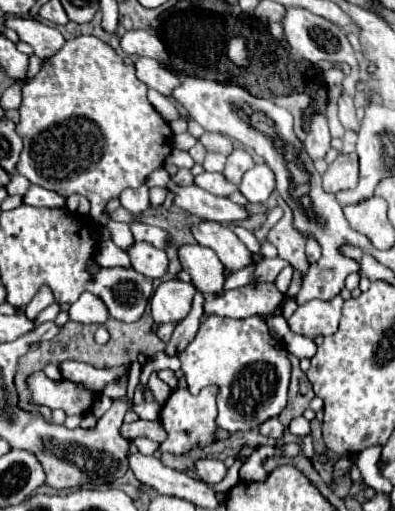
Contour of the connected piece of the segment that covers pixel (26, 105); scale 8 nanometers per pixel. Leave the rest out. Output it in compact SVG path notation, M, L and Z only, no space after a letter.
M82 35L82 37L76 37L76 39L70 39L64 43L64 47L50 59L46 59L42 63L42 69L38 75L34 75L24 87L22 87L22 107L19 107L20 121L16 125L16 131L18 135L24 139L24 151L20 155L20 163L18 163L18 173L24 175L30 183L34 185L40 185L44 189L52 189L64 197L68 195L74 195L74 193L80 193L84 195L88 201L90 201L90 217L100 223L100 225L106 225L108 219L110 219L110 213L106 213L106 205L108 201L120 197L120 193L128 187L140 187L146 183L148 175L156 169L160 169L164 165L164 159L170 155L170 151L174 149L174 135L172 135L172 129L170 129L170 123L150 105L148 97L148 87L136 77L136 69L134 65L126 65L122 57L116 55L116 51L100 41L98 37L92 37L92 35Z

